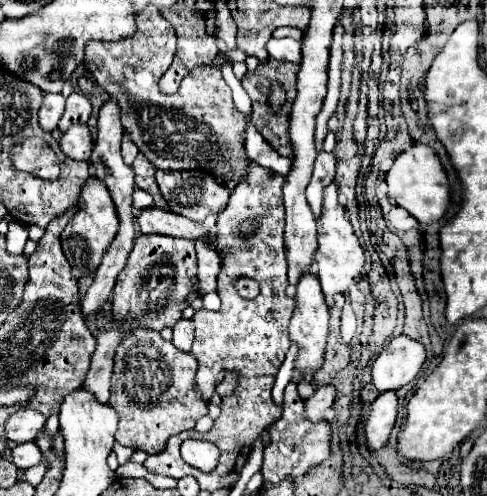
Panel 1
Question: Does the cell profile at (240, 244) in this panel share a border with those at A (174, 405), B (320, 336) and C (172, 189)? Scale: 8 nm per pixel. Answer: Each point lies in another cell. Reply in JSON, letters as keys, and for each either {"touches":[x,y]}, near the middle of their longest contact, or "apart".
{"A":{"touches":[195,378]},"B":{"touches":[289,321]},"C":{"touches":[227,203]}}

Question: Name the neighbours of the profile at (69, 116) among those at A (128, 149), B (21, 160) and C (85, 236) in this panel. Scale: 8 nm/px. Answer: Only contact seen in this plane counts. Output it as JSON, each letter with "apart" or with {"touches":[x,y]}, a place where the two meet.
{"A":"apart","B":"apart","C":"apart"}

